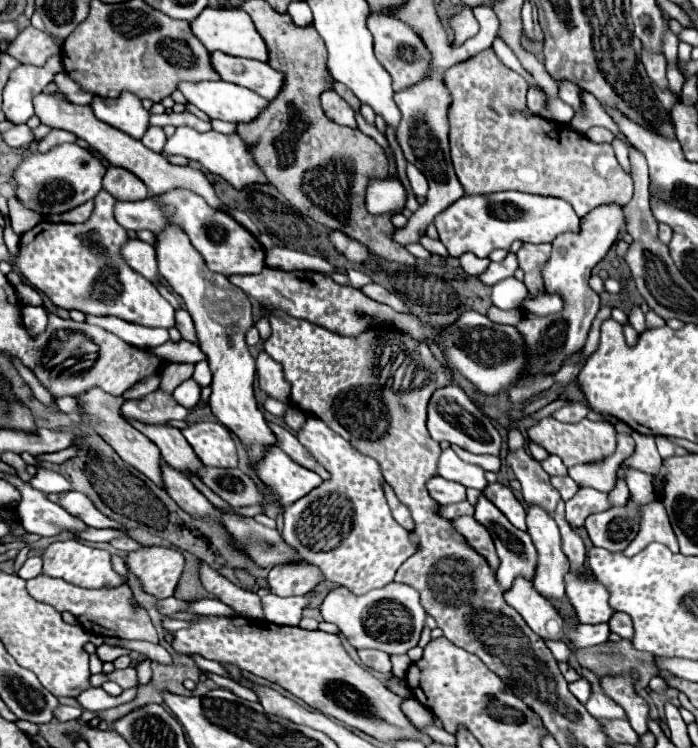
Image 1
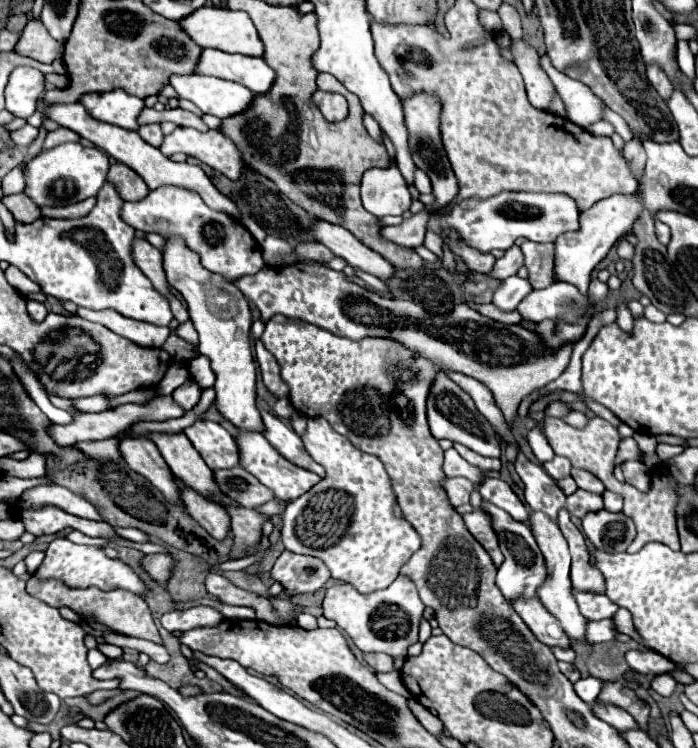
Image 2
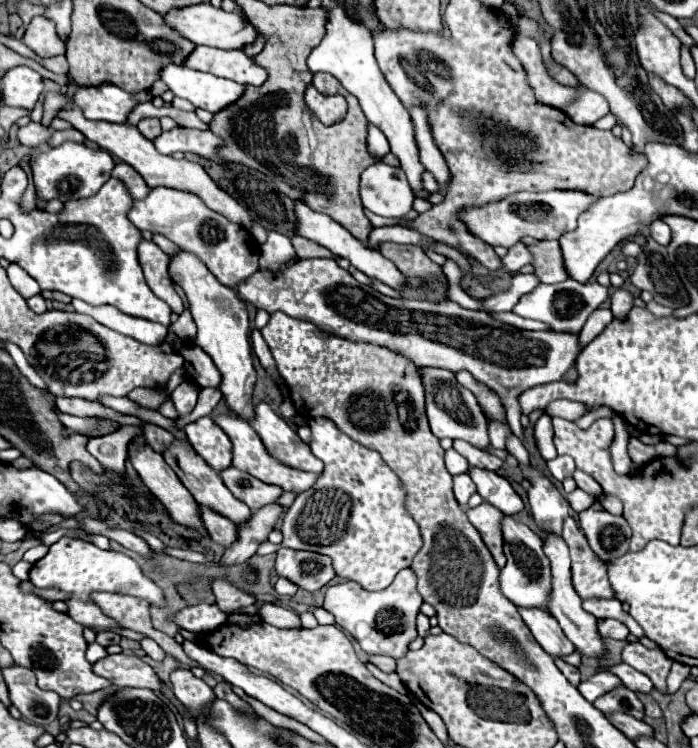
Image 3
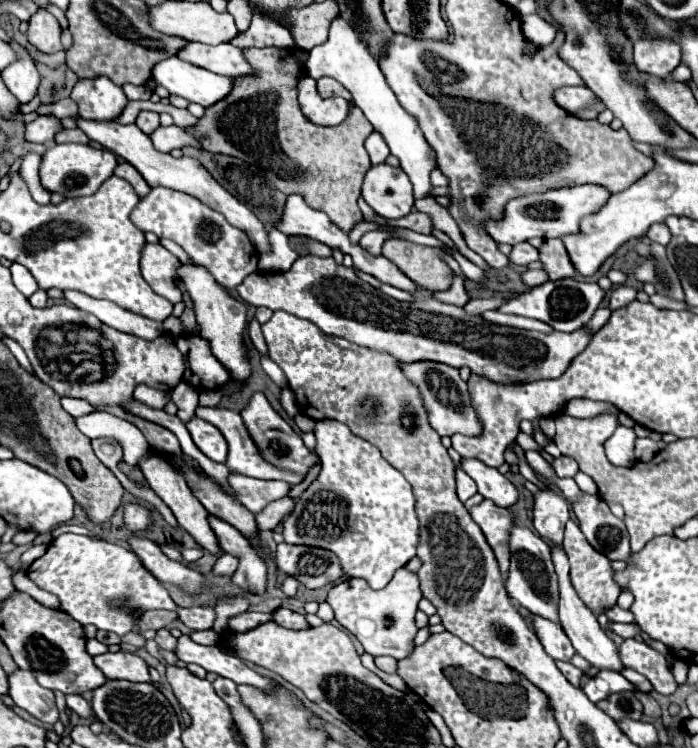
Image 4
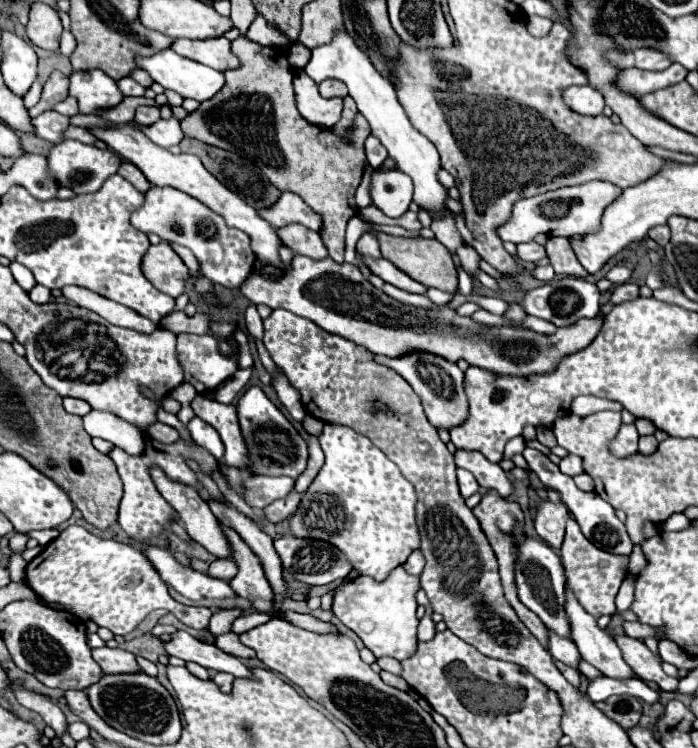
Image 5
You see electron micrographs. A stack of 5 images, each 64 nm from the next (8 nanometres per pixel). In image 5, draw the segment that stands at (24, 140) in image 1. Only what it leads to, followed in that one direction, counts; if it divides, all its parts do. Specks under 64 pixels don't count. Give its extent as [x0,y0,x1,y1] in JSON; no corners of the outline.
[32,110,70,144]

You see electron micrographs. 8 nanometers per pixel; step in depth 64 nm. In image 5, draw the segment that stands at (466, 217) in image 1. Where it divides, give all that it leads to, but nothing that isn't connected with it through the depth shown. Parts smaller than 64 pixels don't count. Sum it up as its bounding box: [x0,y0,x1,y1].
[498,182,622,244]

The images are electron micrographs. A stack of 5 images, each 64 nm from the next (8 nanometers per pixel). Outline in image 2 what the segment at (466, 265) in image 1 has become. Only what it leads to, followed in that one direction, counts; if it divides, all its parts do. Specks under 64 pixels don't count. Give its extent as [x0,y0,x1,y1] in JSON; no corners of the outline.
[448,232,496,274]

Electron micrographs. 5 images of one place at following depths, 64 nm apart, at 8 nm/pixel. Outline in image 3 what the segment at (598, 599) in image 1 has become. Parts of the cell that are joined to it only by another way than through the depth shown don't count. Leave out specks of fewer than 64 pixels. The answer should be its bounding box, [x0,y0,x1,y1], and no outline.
[584,600,644,638]

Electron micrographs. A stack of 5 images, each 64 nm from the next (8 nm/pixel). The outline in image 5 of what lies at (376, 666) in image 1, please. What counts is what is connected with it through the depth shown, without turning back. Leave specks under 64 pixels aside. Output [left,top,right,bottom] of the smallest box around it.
[376,658,402,674]

